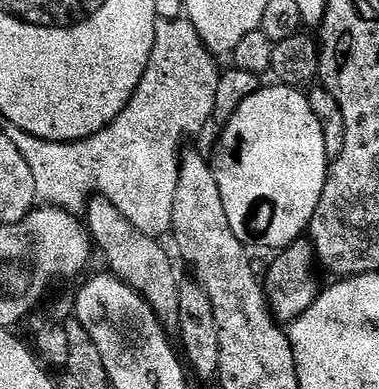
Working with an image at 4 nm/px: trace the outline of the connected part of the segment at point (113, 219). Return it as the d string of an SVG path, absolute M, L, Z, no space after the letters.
M94 196L85 204L83 219L93 236L96 250L105 254L108 274L122 279L135 293L143 296L165 330L176 332L179 325L179 278L173 272L168 253L157 244L160 242L154 236L135 229L135 225L131 225L131 221L111 205L111 201L101 196Z

